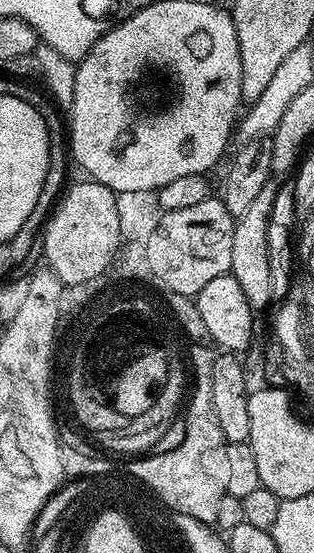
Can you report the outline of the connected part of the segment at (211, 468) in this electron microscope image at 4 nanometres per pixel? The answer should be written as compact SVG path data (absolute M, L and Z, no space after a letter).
M192 344L192 364L190 360L190 380L196 385L191 385L190 395L186 400L186 411L184 418L184 437L177 442L173 448L165 452L153 451L151 454L144 454L141 460L136 460L130 468L131 475L140 480L151 492L158 490L157 499L167 508L168 512L176 516L189 516L198 522L212 526L218 518L218 505L221 504L225 490L223 486L223 475L221 465L218 463L222 454L222 446L226 443L222 434L222 426L218 426L218 418L214 415L214 402L210 398L210 370L214 367L214 358L217 353L206 345Z

